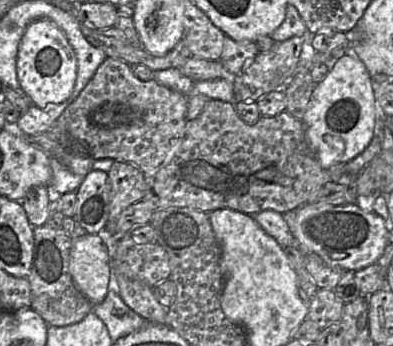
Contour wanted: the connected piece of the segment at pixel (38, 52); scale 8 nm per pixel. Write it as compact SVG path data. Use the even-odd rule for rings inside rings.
M38 19L28 25L17 56L19 87L40 109L57 106L71 95L76 80L76 58L64 33L50 20Z

